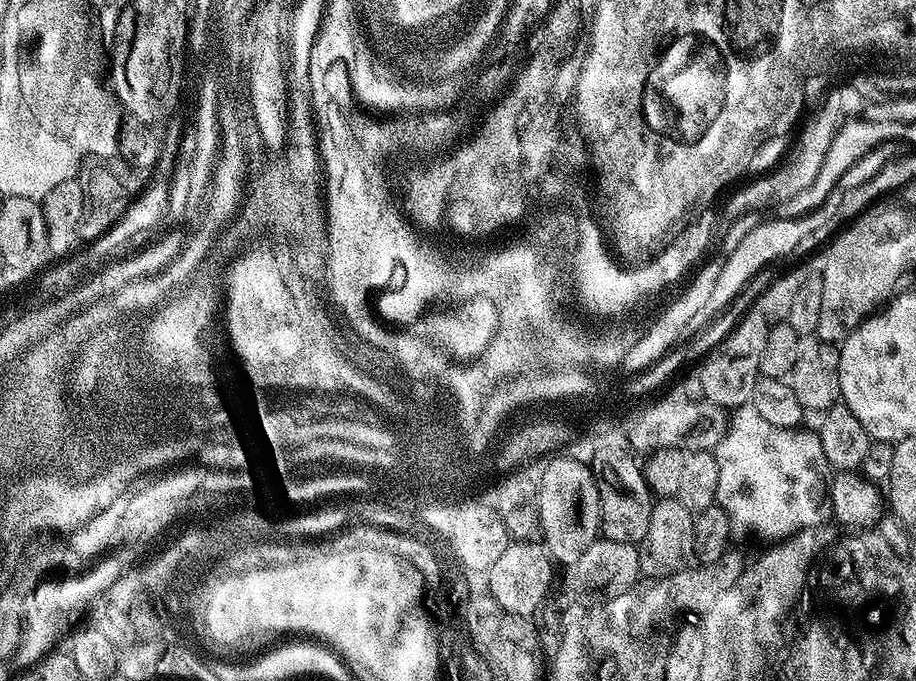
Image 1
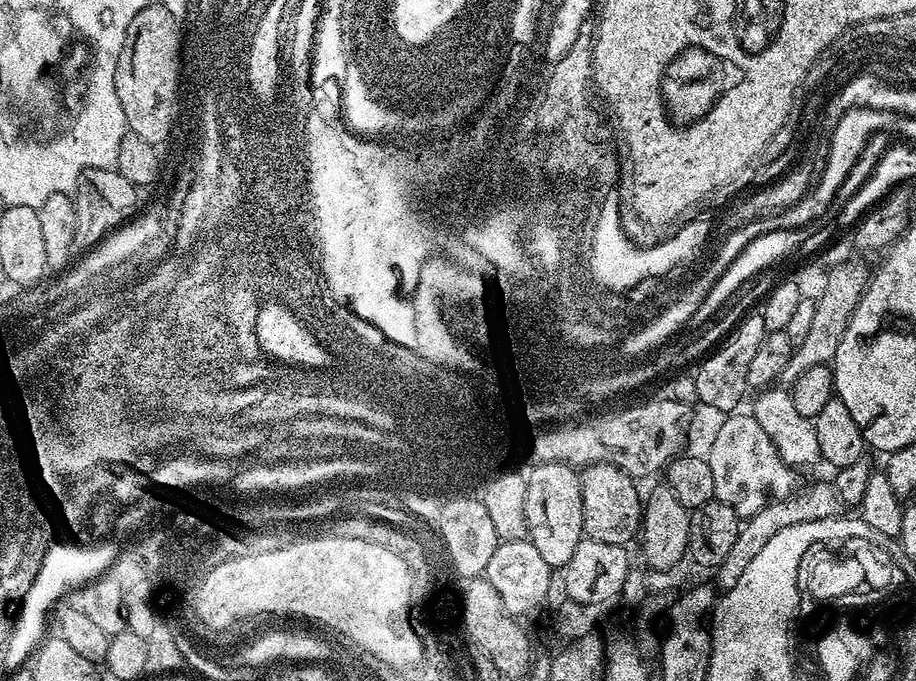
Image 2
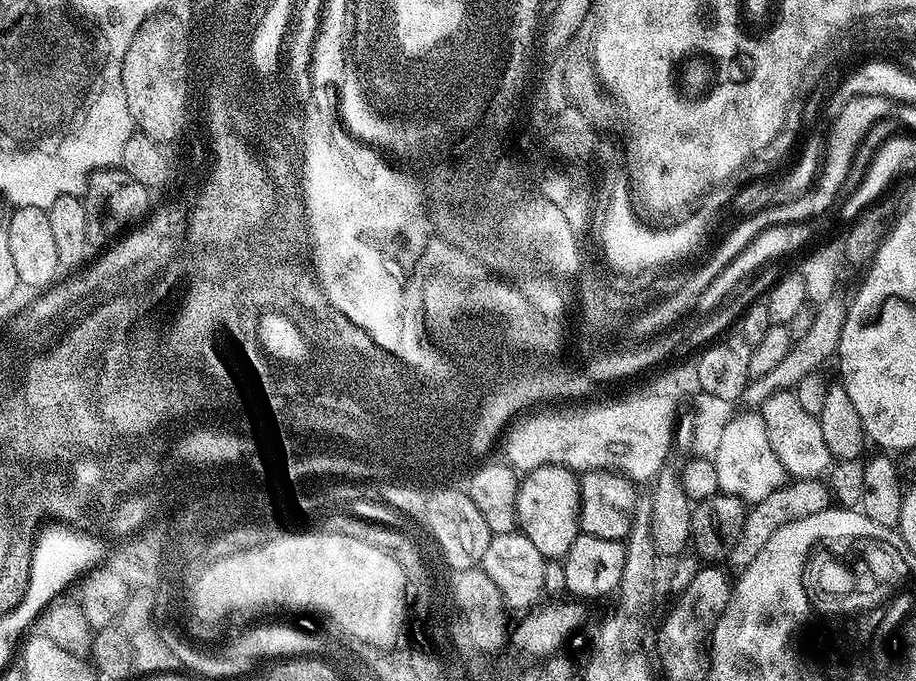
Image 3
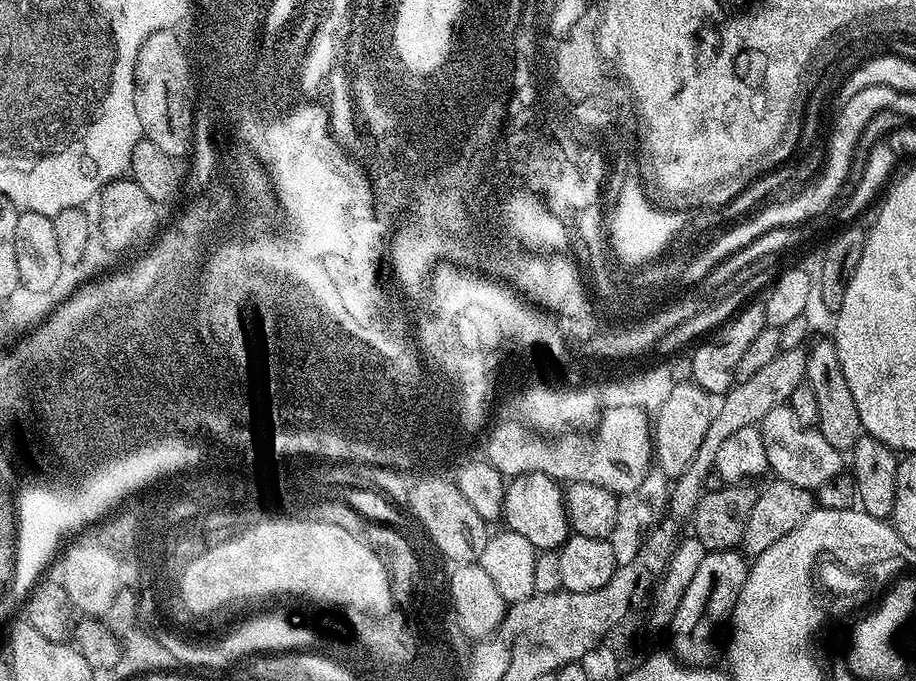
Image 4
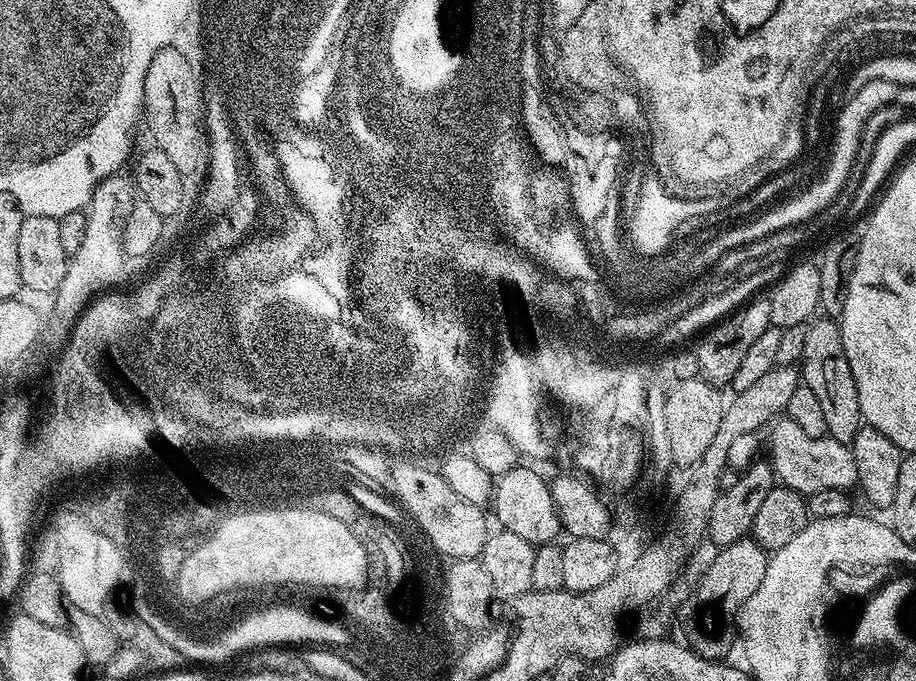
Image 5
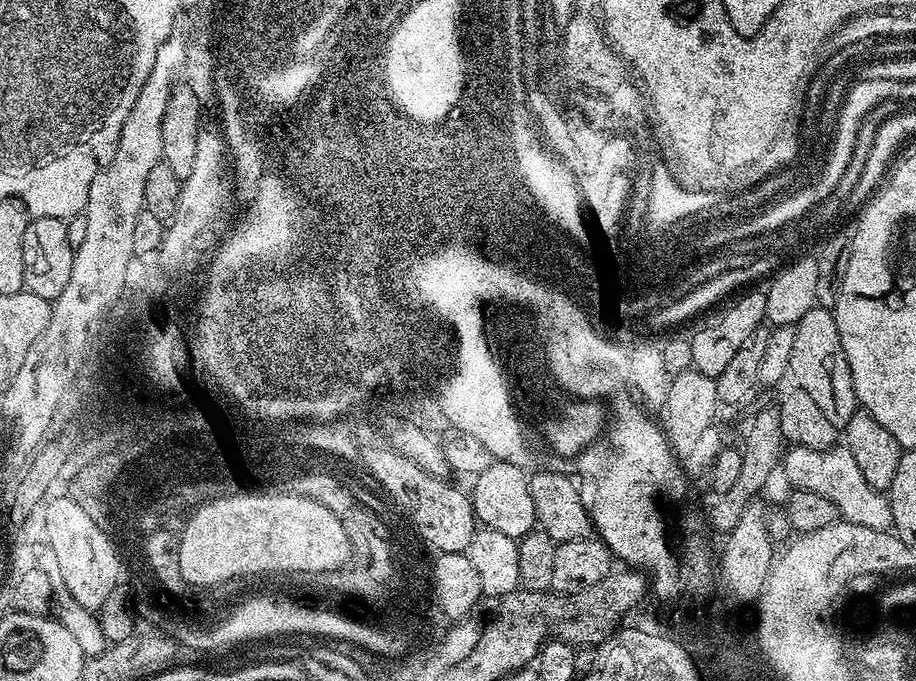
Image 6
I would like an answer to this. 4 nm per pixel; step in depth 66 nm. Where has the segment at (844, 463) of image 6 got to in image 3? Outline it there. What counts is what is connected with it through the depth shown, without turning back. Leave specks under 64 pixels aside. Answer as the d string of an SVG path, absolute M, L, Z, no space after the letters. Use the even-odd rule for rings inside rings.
M795 391L775 392L760 405L758 411L762 422L766 422L766 438L770 438L770 447L774 449L774 454L778 454L778 462L782 462L789 477L814 480L823 477L832 467L834 458L830 450L826 450L819 419L806 414L806 410L798 403Z

